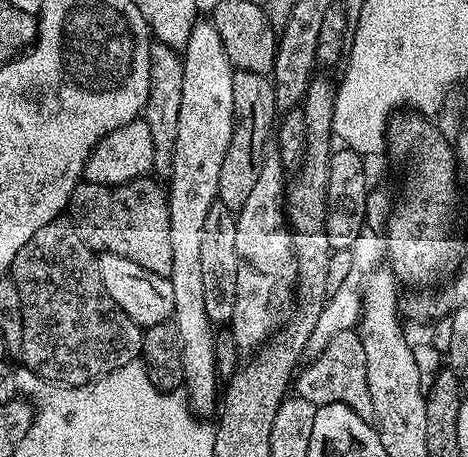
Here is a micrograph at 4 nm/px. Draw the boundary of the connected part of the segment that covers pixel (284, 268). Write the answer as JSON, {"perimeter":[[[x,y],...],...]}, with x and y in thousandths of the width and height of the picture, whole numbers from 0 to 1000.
{"perimeter":[[[594,346],[564,348],[532,435],[526,438],[524,451],[515,451],[515,460],[502,475],[513,582],[506,591],[506,661],[498,670],[489,716],[513,764],[519,766],[547,764],[568,746],[607,707],[615,689],[613,678],[620,672],[624,676],[626,670],[626,646],[639,604],[632,591],[626,516],[609,488],[609,385],[605,394],[605,381],[609,381],[609,365],[603,352]]]}

